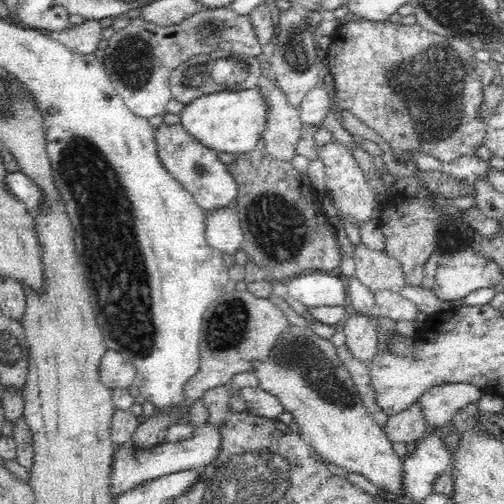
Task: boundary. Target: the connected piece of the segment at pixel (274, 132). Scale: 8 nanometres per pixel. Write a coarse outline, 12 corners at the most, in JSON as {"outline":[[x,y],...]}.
{"outline":[[274,82],[261,135],[271,156],[290,163],[303,122]]}

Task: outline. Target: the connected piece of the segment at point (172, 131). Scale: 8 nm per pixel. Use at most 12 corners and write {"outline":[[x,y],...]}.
{"outline":[[182,123],[155,131],[164,168],[205,211],[238,185],[218,152]]}

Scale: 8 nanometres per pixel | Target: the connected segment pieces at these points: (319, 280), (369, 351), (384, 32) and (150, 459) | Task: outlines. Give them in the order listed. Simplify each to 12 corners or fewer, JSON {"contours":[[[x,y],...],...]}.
{"contours":[[[312,272],[286,283],[308,308],[349,304],[336,274]],[[350,313],[339,329],[357,359],[369,364],[378,349],[374,321]],[[352,20],[339,106],[395,156],[474,156],[483,82],[464,40]],[[213,424],[192,439],[142,451],[114,450],[114,500],[136,485],[206,466],[222,446]]]}

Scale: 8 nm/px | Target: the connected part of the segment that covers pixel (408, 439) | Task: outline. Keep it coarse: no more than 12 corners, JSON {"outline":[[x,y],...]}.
{"outline":[[420,403],[389,416],[392,443],[417,443],[428,431]]}

